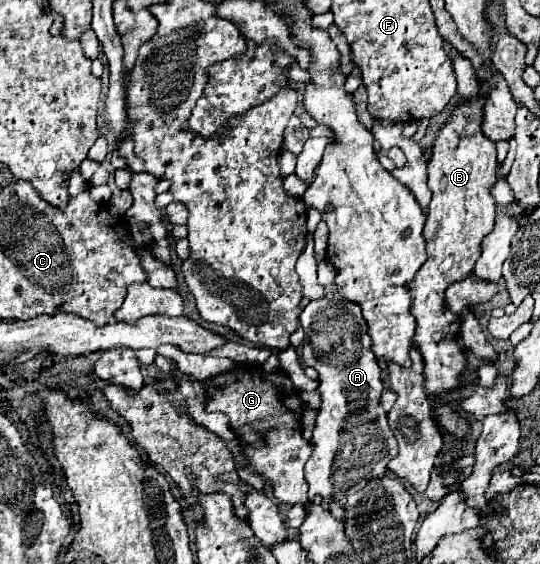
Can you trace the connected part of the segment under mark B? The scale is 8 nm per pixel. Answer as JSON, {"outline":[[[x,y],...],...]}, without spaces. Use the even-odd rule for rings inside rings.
{"outline":[[[477,95],[477,101],[465,101],[459,103],[453,113],[449,115],[445,127],[437,133],[431,149],[431,161],[429,161],[429,189],[433,193],[429,213],[427,213],[427,223],[423,229],[423,239],[427,243],[427,261],[423,267],[417,271],[413,281],[407,285],[411,291],[411,315],[417,321],[413,345],[421,351],[425,359],[425,393],[429,399],[441,397],[443,393],[455,391],[461,387],[461,373],[465,369],[465,347],[459,343],[459,327],[461,327],[461,315],[455,315],[451,311],[445,311],[445,291],[449,285],[465,279],[473,267],[475,261],[481,255],[481,241],[491,233],[495,213],[497,213],[497,203],[491,195],[491,187],[497,181],[497,151],[495,143],[487,137],[483,137],[481,131],[483,123],[483,95]]]}

